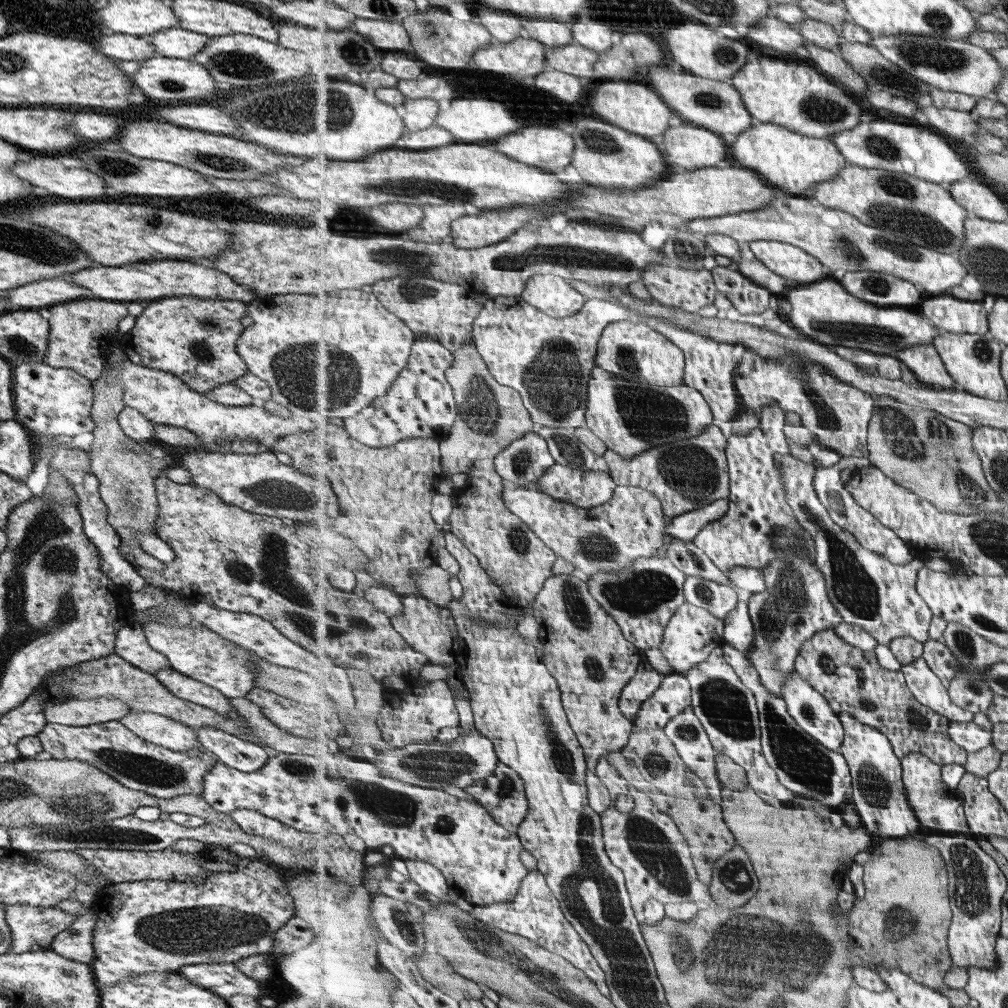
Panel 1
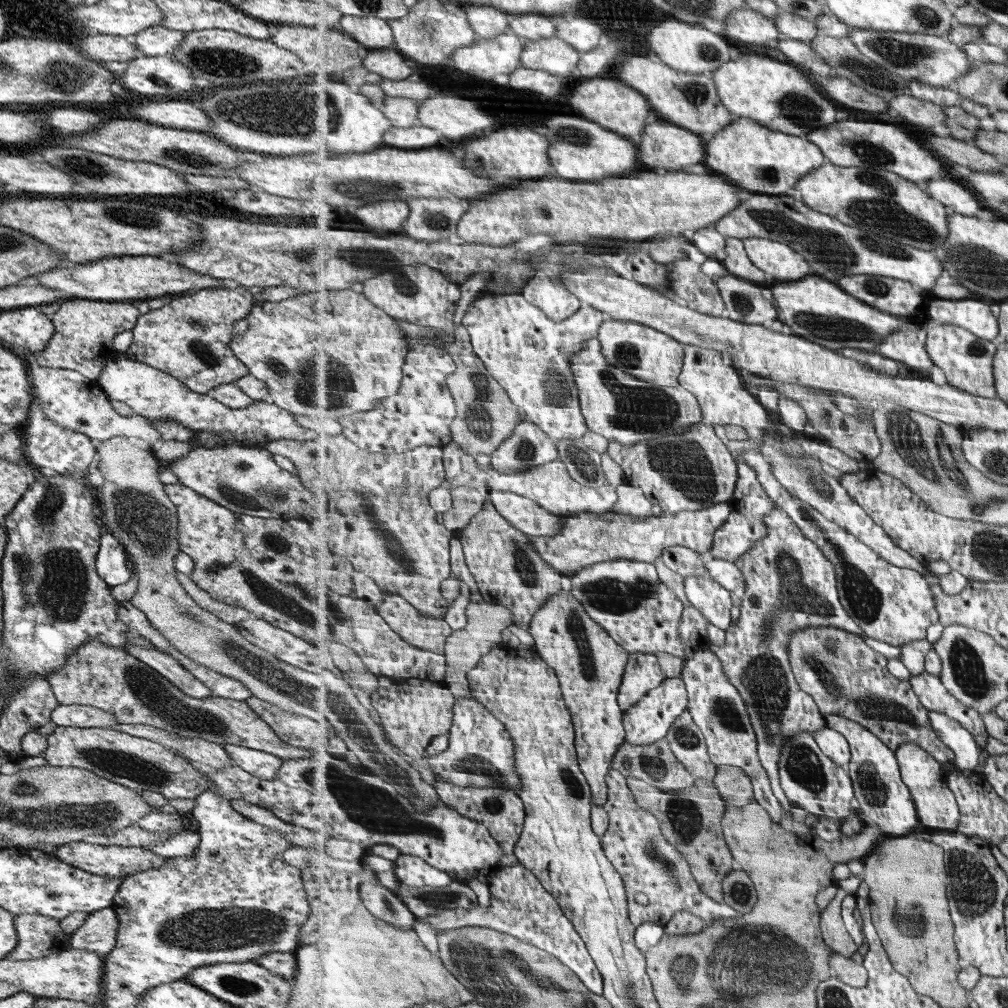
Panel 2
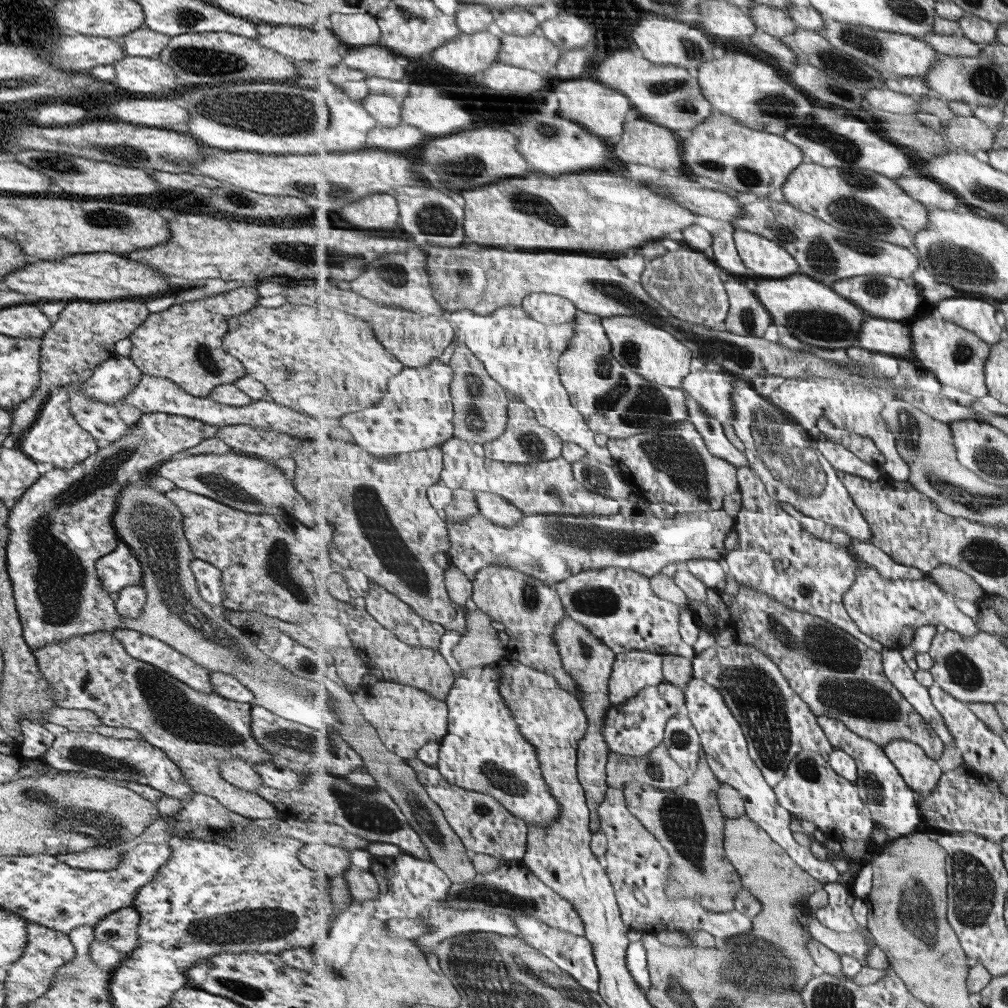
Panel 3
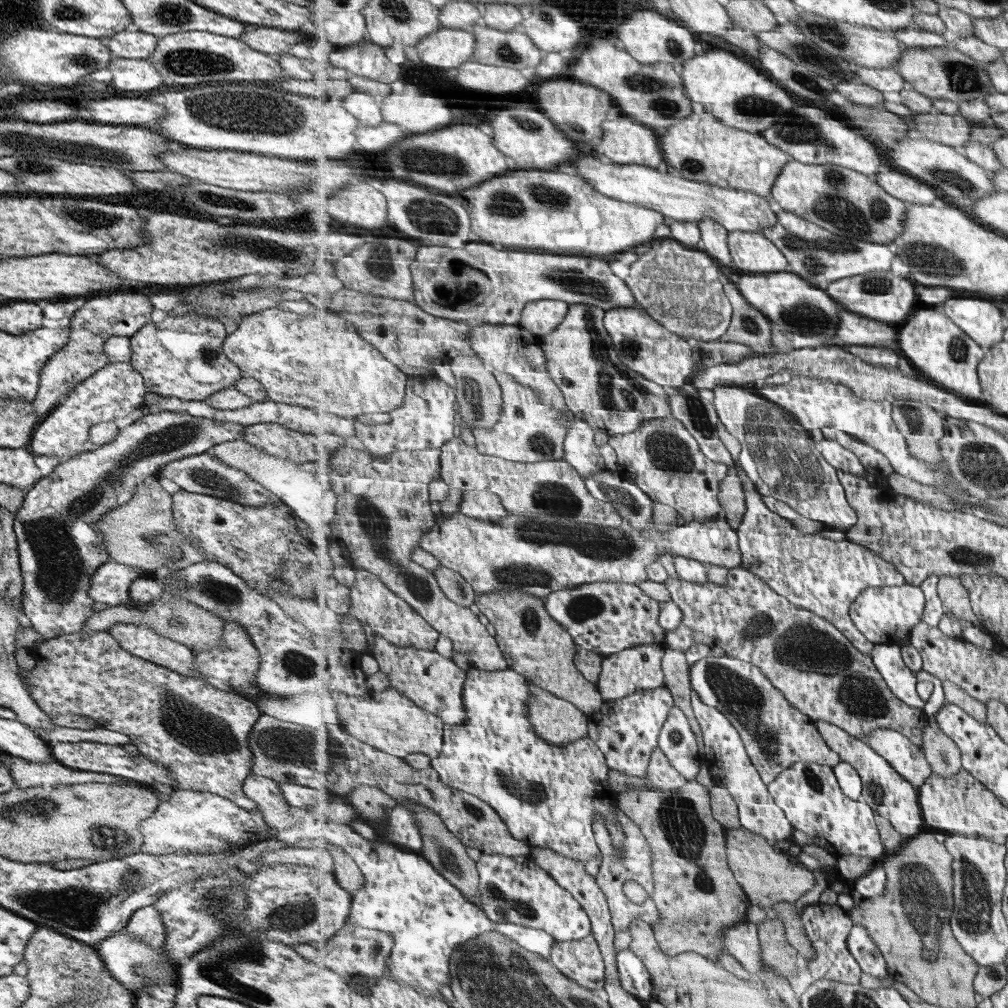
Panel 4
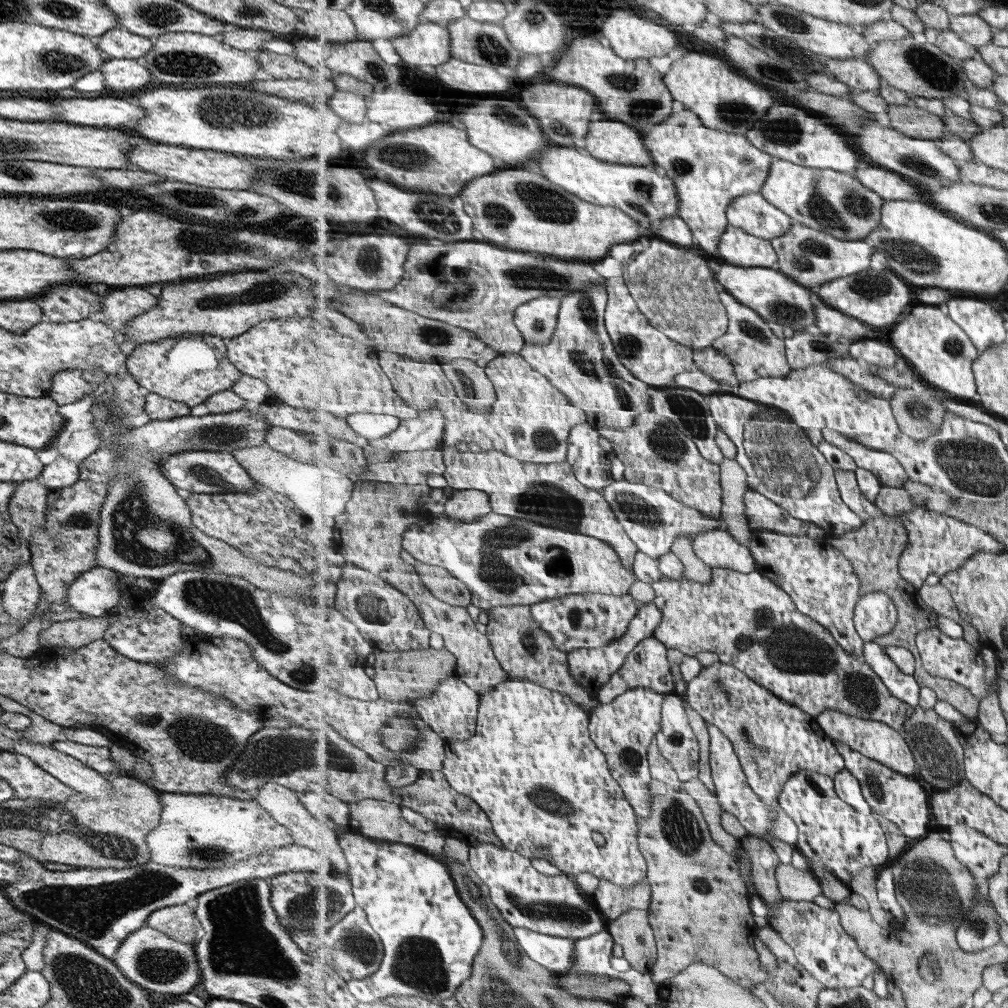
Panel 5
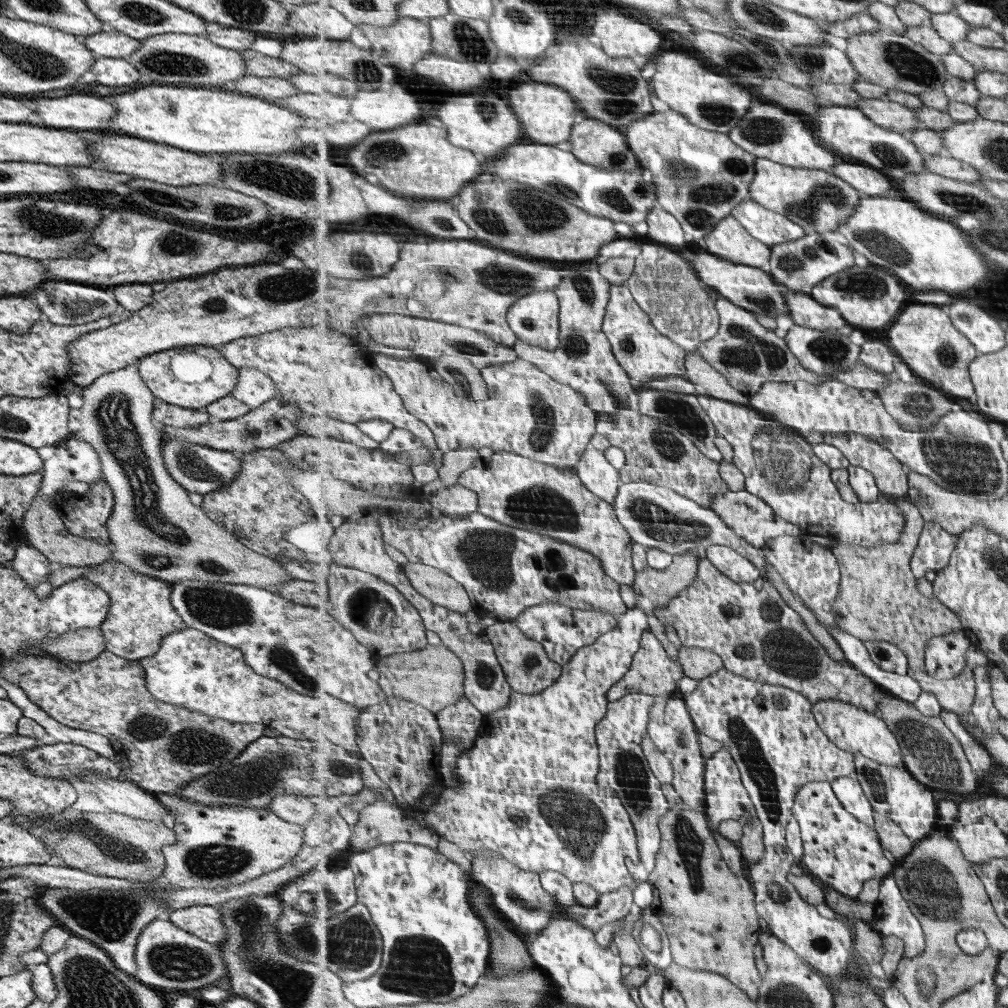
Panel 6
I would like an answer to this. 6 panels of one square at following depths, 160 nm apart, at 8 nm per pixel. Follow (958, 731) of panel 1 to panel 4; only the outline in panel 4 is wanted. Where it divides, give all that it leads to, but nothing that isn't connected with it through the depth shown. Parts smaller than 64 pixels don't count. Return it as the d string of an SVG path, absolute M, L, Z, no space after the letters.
M875 644L871 656L892 691L909 706L922 709L926 700L919 694L914 670L904 661L902 647L901 644Z

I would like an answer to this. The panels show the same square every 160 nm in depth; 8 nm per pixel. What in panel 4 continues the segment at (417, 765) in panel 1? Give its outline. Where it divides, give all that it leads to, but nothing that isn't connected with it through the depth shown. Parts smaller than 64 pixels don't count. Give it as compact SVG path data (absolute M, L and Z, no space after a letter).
M473 666L467 671L467 678L464 684L464 703L466 712L468 713L468 719L466 723L462 725L444 725L444 748L438 758L432 761L432 767L437 769L437 772L440 774L440 779L445 781L445 784L451 785L453 788L458 788L463 792L481 797L485 802L488 802L508 824L512 835L517 840L525 841L531 848L550 848L560 852L564 857L571 857L572 859L580 860L584 863L589 862L595 857L603 858L604 856L602 856L602 852L596 841L596 836L594 835L593 823L597 815L605 815L606 823L612 832L614 845L618 848L618 851L622 853L624 851L626 836L625 831L622 830L618 822L616 822L616 810L614 810L616 806L614 806L614 804L617 800L617 792L613 790L612 784L610 784L610 766L608 765L608 760L604 752L589 736L573 741L573 743L567 746L553 746L547 743L545 739L537 735L528 717L528 702L531 699L532 692L530 692L530 688L528 687L527 678L521 673L514 672L508 668L491 672Z

